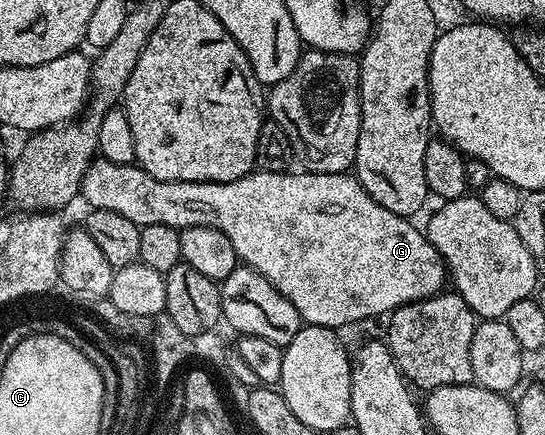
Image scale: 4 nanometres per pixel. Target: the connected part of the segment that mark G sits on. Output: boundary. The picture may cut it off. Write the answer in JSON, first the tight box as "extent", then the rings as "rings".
{"extent":[81,159,449,331],"rings":[[[96,159],[92,161],[83,177],[81,197],[82,200],[88,201],[88,206],[91,209],[117,211],[117,215],[125,215],[125,219],[133,219],[133,223],[140,227],[164,225],[177,230],[188,229],[189,227],[213,227],[217,231],[221,231],[221,235],[225,235],[225,239],[229,239],[229,243],[233,243],[233,251],[237,251],[240,262],[246,268],[255,269],[265,279],[269,279],[269,283],[273,283],[273,287],[277,287],[277,291],[281,291],[281,295],[285,295],[285,299],[289,299],[293,303],[293,307],[297,307],[300,318],[309,325],[320,325],[326,329],[339,331],[344,327],[356,324],[358,321],[370,322],[374,319],[373,317],[379,317],[382,313],[390,315],[395,310],[400,309],[402,305],[408,305],[426,297],[433,297],[444,288],[449,277],[447,267],[443,263],[442,255],[433,247],[433,243],[427,241],[426,232],[420,226],[418,229],[417,226],[410,225],[412,222],[408,218],[398,217],[393,211],[385,211],[385,207],[381,207],[381,203],[377,203],[377,199],[373,199],[369,195],[369,191],[365,191],[365,187],[360,183],[358,177],[350,172],[291,172],[260,173],[252,171],[246,173],[244,177],[238,177],[232,181],[162,181],[140,169],[138,164],[114,165],[108,161]]]}

